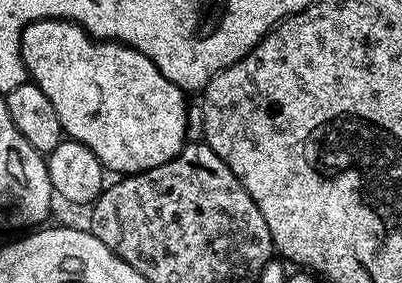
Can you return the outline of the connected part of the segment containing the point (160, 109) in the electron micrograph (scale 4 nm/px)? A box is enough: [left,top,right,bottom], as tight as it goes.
[21,19,189,175]

